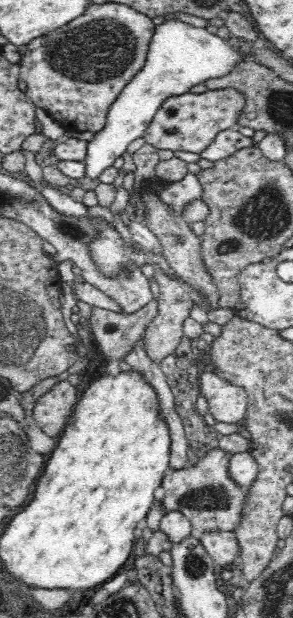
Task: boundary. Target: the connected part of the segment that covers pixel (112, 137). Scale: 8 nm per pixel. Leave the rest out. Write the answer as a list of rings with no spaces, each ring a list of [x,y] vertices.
[[[165,19],[163,23],[155,25],[143,67],[127,81],[127,85],[115,97],[103,129],[95,131],[94,137],[87,141],[87,151],[83,159],[85,176],[90,180],[97,179],[105,169],[113,165],[115,159],[123,155],[131,141],[143,137],[153,116],[167,97],[187,93],[193,85],[227,75],[239,59],[246,57],[216,34],[207,32],[205,27],[196,27],[179,19]]]

